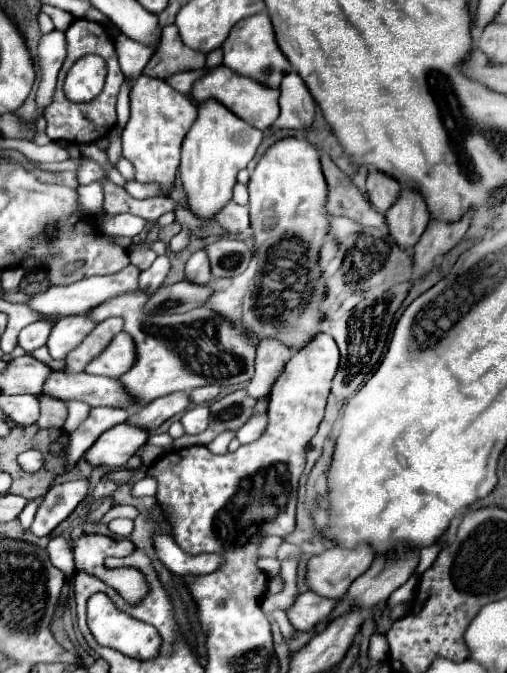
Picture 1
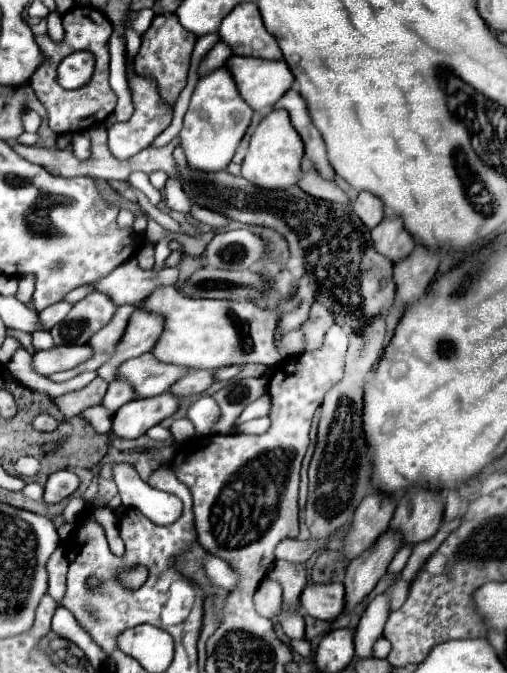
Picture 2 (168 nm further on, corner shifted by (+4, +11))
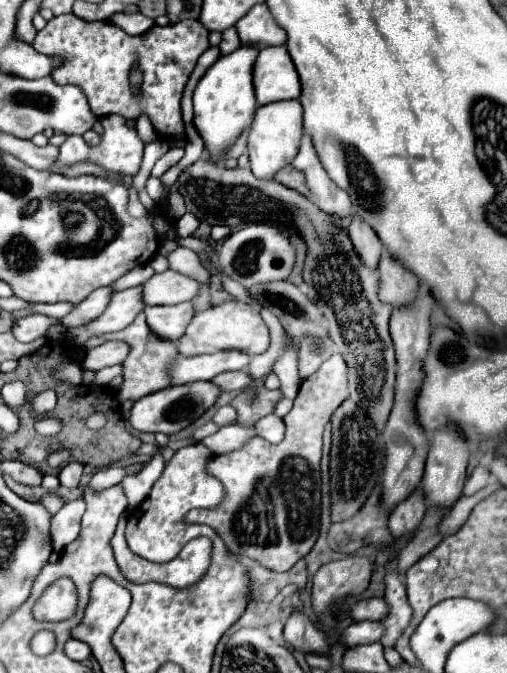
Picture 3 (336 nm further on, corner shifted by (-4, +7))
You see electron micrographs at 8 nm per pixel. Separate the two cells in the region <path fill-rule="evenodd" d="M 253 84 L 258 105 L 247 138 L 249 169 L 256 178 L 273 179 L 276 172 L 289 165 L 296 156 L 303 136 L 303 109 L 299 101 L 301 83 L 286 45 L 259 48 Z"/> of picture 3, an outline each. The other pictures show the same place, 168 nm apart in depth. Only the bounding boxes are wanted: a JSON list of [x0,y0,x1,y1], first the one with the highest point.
[[253,45,301,105],[247,99,303,179]]

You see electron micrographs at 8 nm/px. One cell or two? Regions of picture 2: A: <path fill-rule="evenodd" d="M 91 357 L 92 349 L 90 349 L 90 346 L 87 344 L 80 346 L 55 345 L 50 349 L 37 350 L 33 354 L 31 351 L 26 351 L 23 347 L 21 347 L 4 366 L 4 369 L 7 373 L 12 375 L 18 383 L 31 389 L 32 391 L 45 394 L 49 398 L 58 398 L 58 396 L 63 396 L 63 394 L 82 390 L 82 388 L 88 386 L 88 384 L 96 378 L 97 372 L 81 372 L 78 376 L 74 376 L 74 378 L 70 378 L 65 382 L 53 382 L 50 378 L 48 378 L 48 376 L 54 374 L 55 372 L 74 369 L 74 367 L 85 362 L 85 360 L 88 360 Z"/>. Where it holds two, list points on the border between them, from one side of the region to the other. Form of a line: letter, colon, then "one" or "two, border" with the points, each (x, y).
A: two, border (32, 354), (30, 358), (31, 367), (47, 377)

